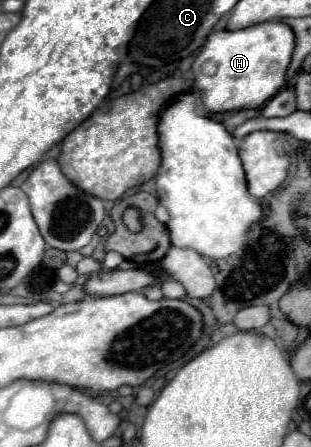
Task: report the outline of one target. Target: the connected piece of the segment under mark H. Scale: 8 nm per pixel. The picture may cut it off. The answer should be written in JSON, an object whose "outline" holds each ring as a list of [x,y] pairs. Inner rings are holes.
{"outline":[[[263,22],[243,28],[239,32],[211,32],[199,50],[199,58],[193,62],[195,90],[199,92],[207,112],[231,112],[247,108],[263,108],[281,86],[285,86],[285,72],[295,48],[293,30],[283,22]],[[205,64],[213,64],[213,74],[203,70]]]}

